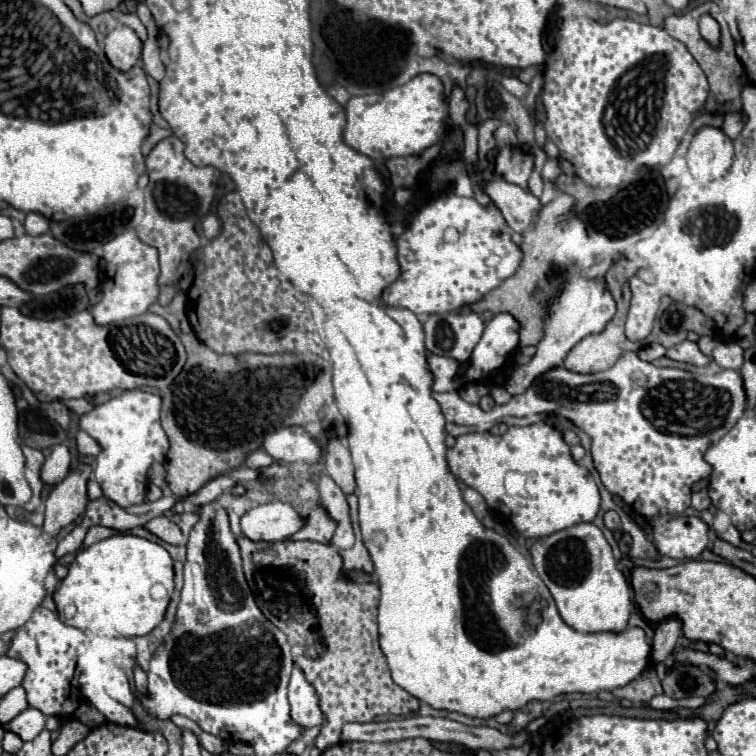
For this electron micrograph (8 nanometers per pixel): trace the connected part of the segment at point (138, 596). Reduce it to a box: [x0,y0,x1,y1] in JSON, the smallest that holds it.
[54,533,174,637]

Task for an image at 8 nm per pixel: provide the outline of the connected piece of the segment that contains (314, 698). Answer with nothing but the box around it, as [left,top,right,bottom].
[288,667,322,727]

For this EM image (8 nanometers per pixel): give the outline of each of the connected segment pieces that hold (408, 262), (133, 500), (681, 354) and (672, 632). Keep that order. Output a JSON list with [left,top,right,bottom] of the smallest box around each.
[[384,193,522,315],[80,389,168,507],[666,341,712,367],[652,617,682,663]]

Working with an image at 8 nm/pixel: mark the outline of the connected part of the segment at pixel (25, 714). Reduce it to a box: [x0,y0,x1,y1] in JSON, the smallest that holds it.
[4,707,46,741]

